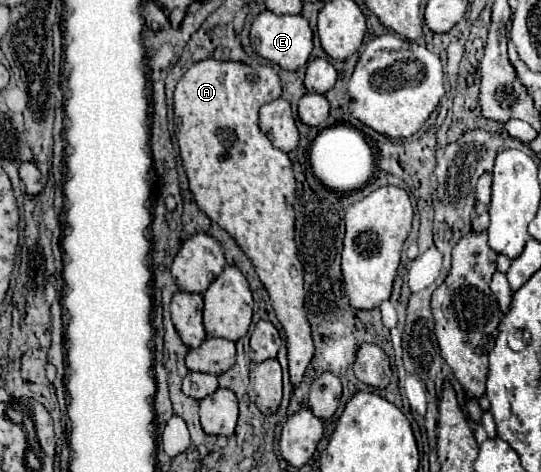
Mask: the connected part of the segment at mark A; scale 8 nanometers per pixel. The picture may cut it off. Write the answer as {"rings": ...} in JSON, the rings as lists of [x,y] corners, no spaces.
{"rings":[[[208,58],[208,60],[200,60],[198,64],[192,64],[186,74],[178,80],[176,84],[176,90],[174,90],[174,118],[176,118],[176,136],[178,136],[178,146],[180,146],[180,156],[182,156],[182,164],[184,164],[184,170],[186,170],[186,176],[188,176],[188,182],[190,182],[190,190],[194,194],[194,200],[198,204],[198,208],[210,218],[214,220],[216,224],[220,224],[234,240],[236,244],[240,246],[240,250],[250,258],[250,262],[254,264],[256,268],[256,274],[258,278],[262,280],[262,284],[266,286],[268,294],[270,294],[270,302],[272,302],[272,308],[286,332],[286,346],[288,346],[288,368],[290,368],[290,380],[294,386],[298,386],[302,382],[302,376],[310,364],[314,356],[314,344],[312,340],[312,334],[310,334],[310,324],[308,324],[308,318],[306,318],[306,310],[304,310],[304,270],[300,260],[298,260],[298,251],[296,244],[294,244],[294,208],[292,208],[292,202],[294,202],[294,192],[296,192],[296,180],[294,180],[294,172],[292,172],[292,162],[290,158],[272,146],[272,142],[260,132],[258,128],[258,108],[266,102],[272,102],[276,98],[280,98],[280,92],[282,92],[282,86],[280,86],[280,78],[276,74],[276,70],[270,66],[270,64],[264,64],[264,66],[248,66],[248,64],[242,64],[242,62],[222,62],[222,60],[214,60],[214,58]]]}

